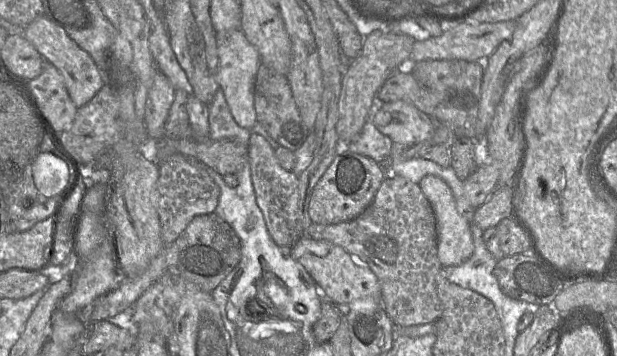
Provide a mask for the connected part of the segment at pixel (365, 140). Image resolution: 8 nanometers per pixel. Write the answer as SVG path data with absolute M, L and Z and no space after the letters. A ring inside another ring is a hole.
M369 119L363 126L363 129L361 133L358 135L358 137L355 140L353 140L351 143L349 143L349 145L342 147L347 147L348 150L354 153L369 157L374 161L376 161L377 163L381 163L388 156L390 156L393 144L394 142L388 136L382 134L378 130L378 128L374 125L372 120Z

